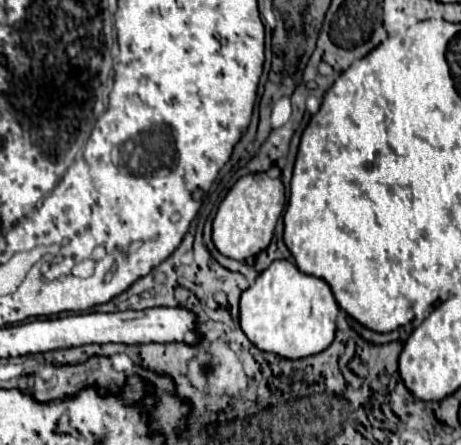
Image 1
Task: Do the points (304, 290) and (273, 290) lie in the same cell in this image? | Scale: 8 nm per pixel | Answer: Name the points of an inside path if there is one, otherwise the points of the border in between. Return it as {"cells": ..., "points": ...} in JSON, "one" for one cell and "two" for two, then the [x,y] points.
{"cells":"one","points":[[292,286]]}

